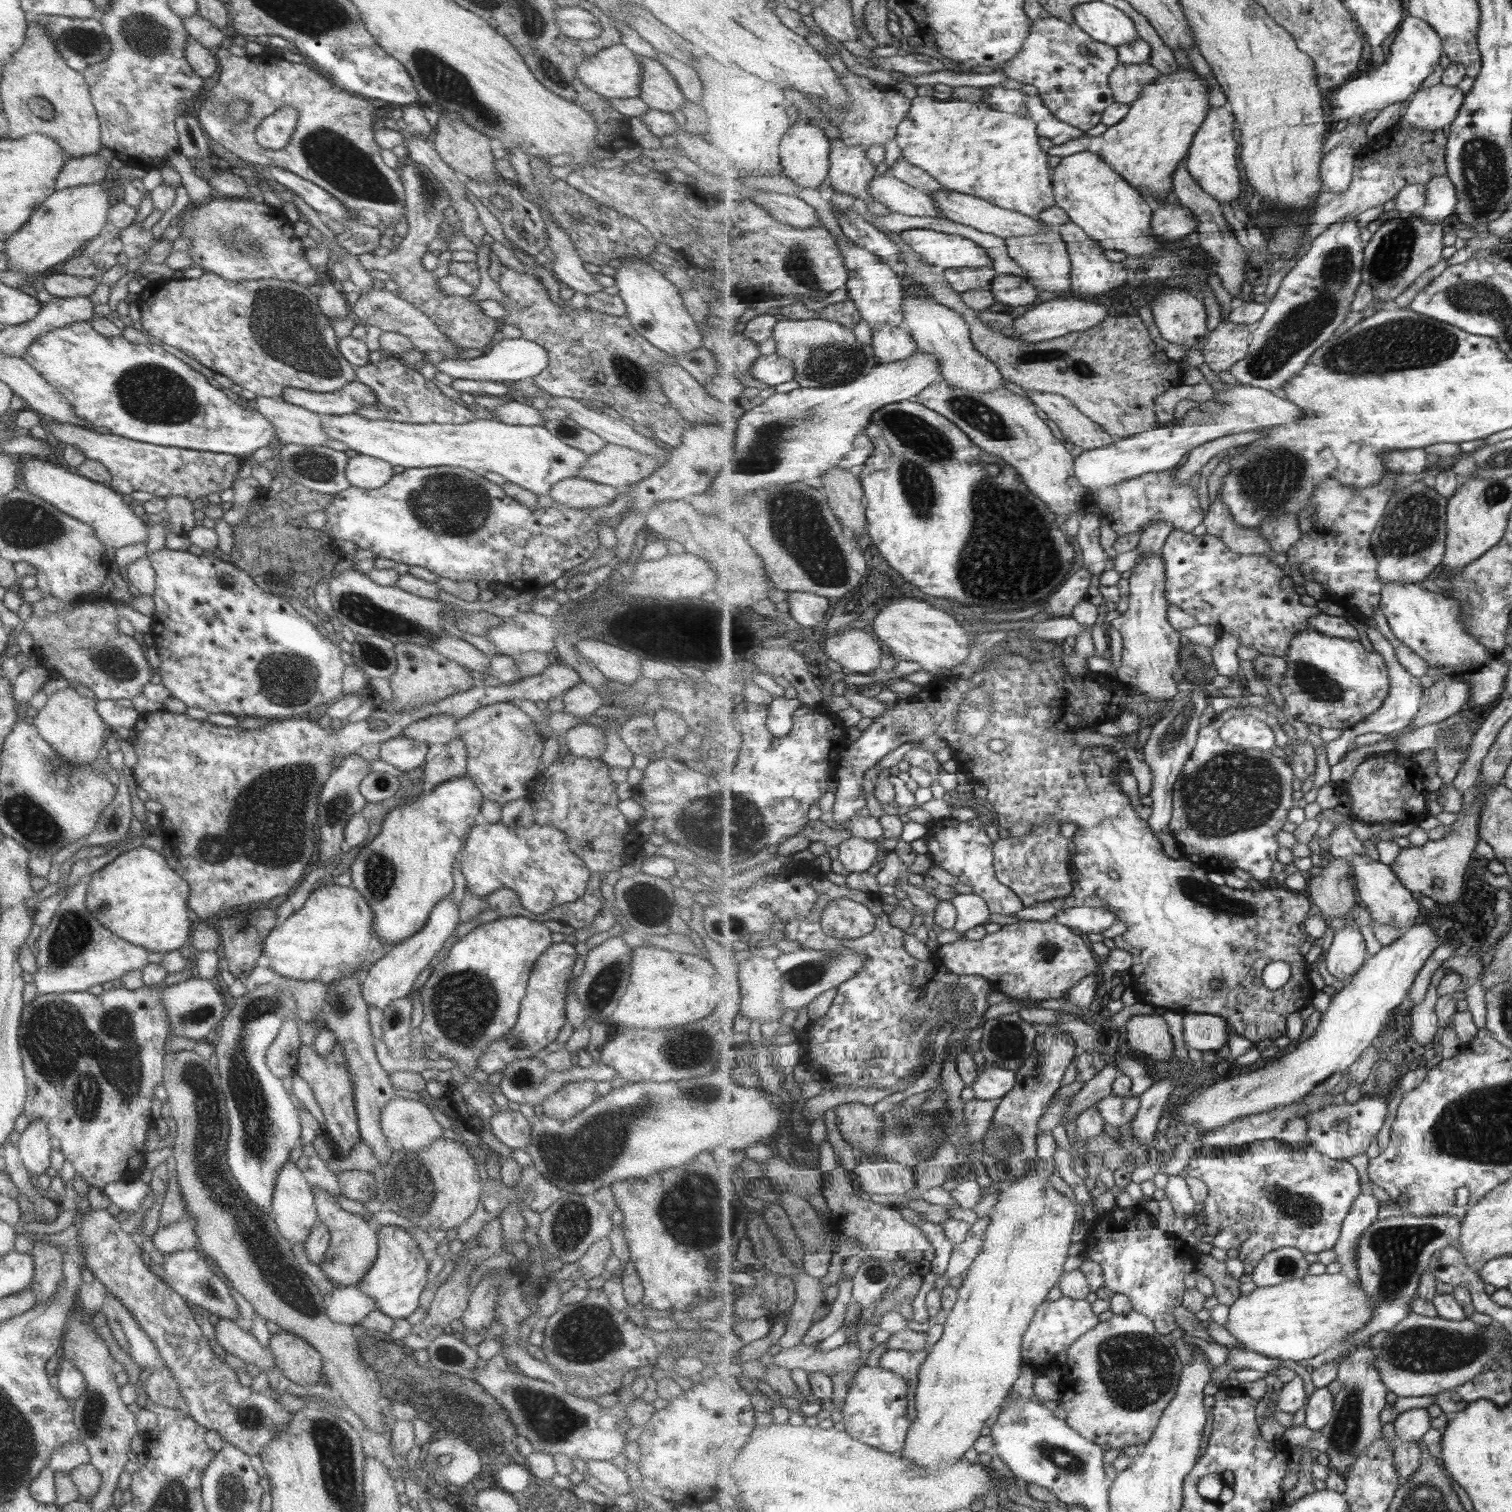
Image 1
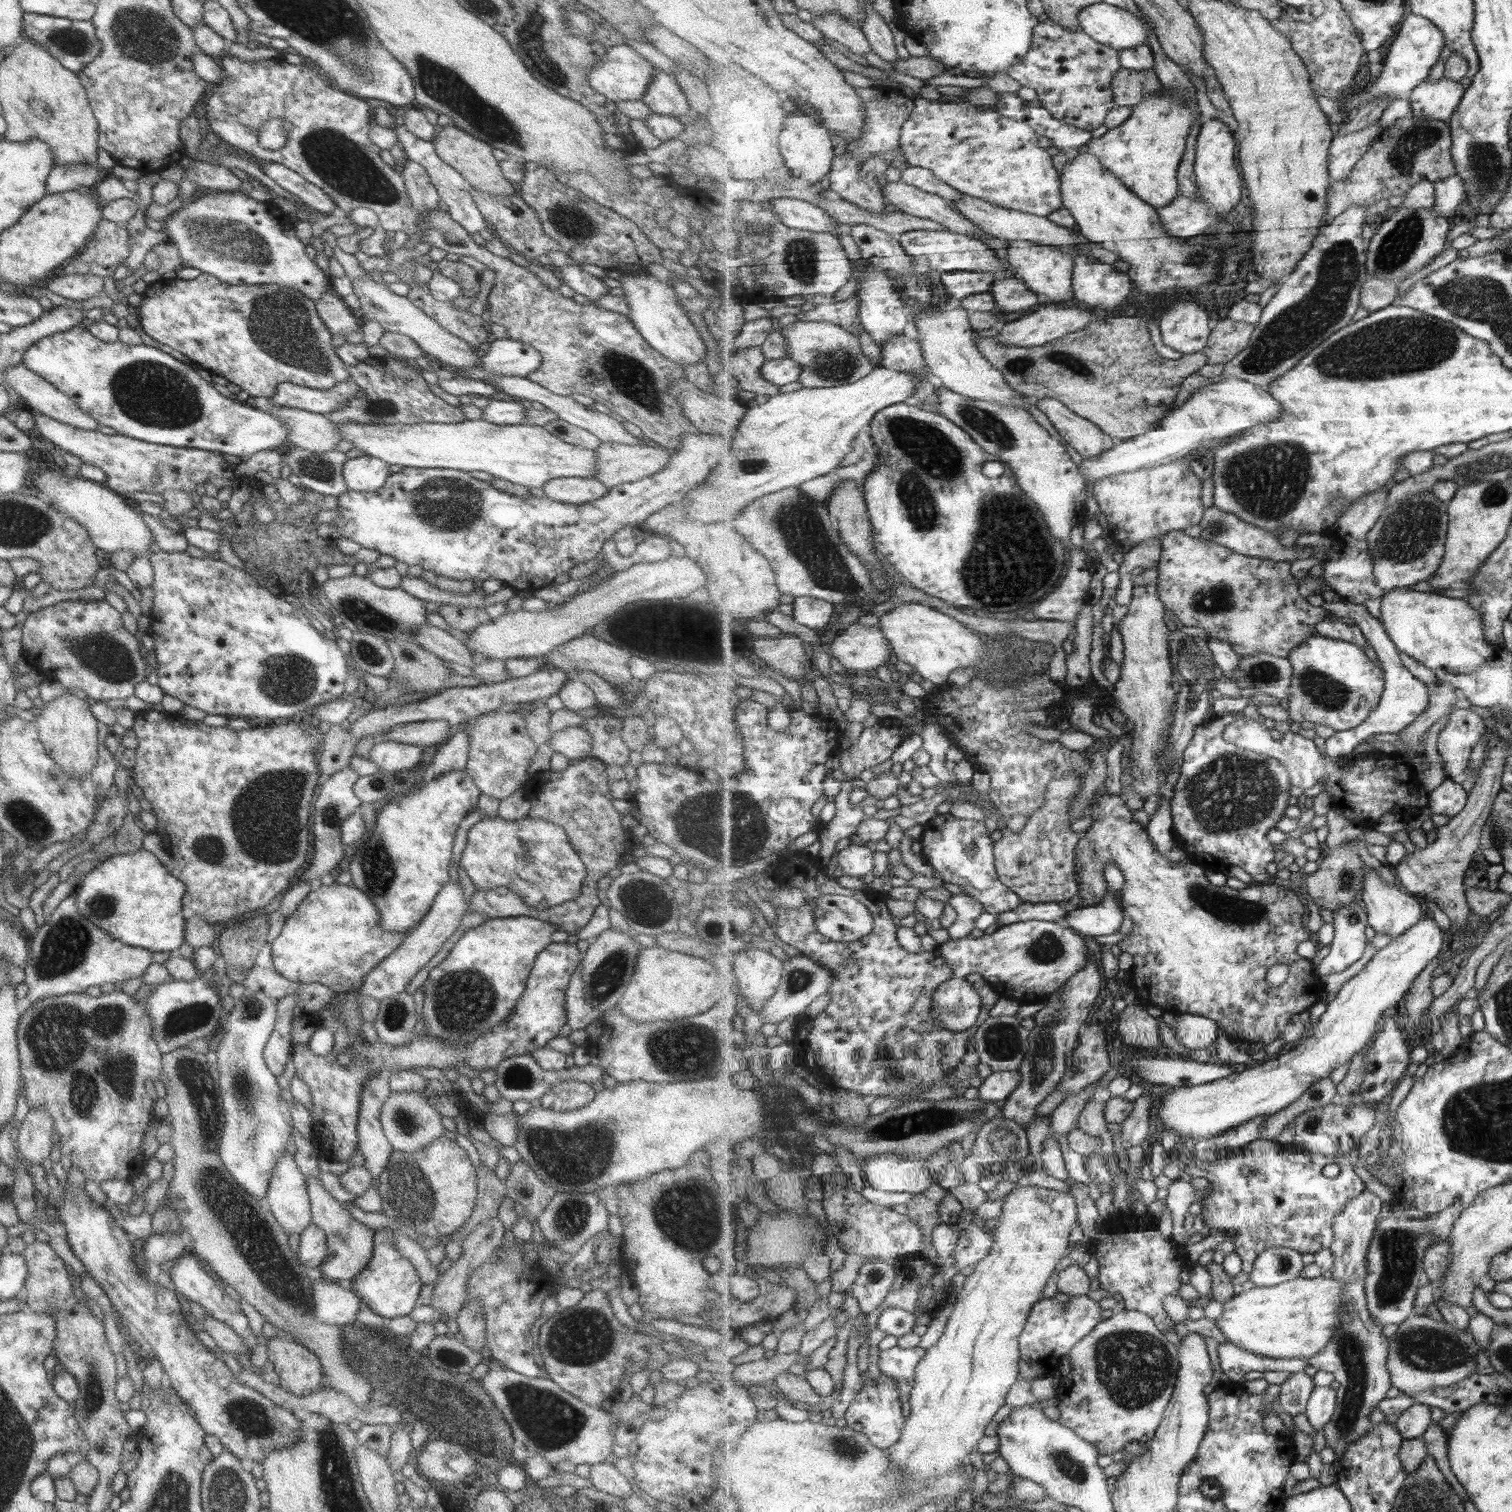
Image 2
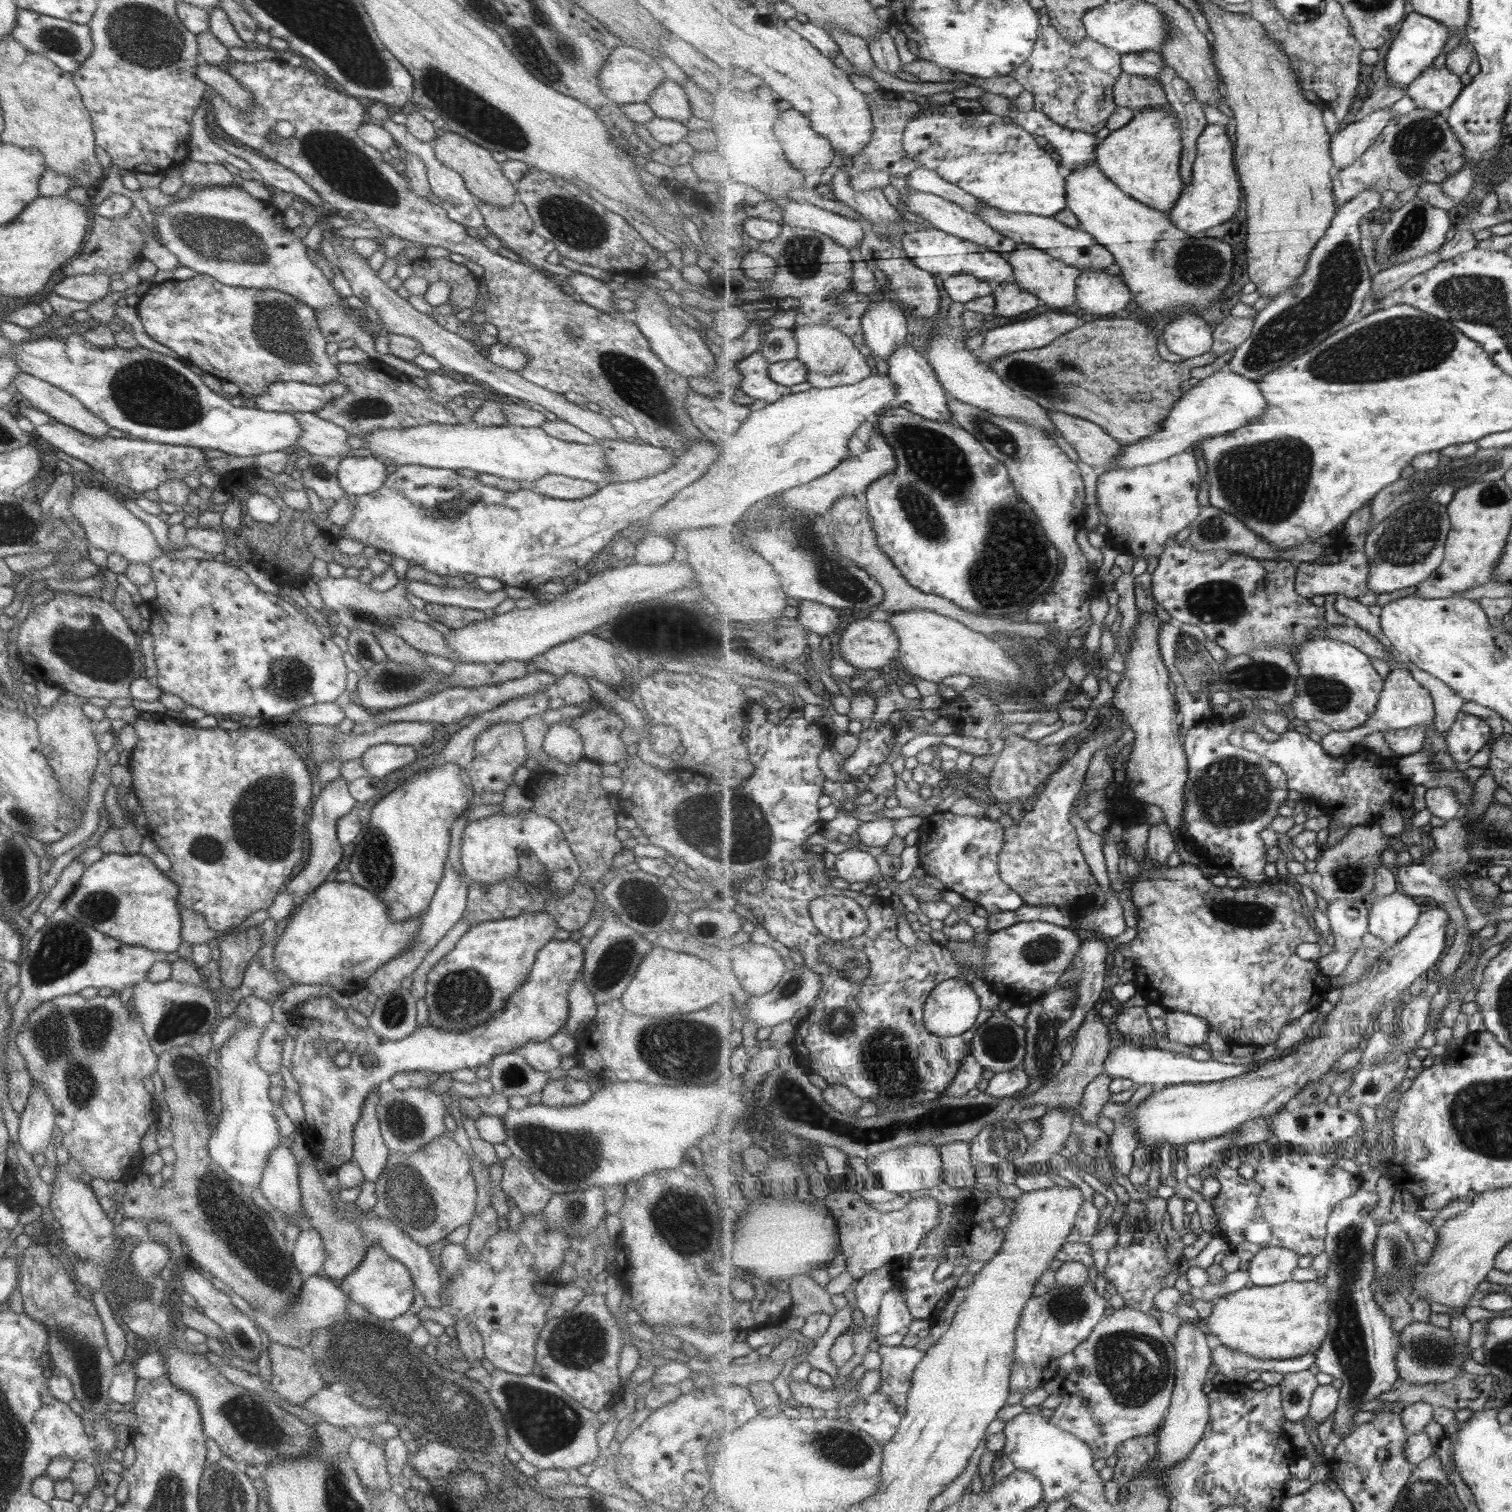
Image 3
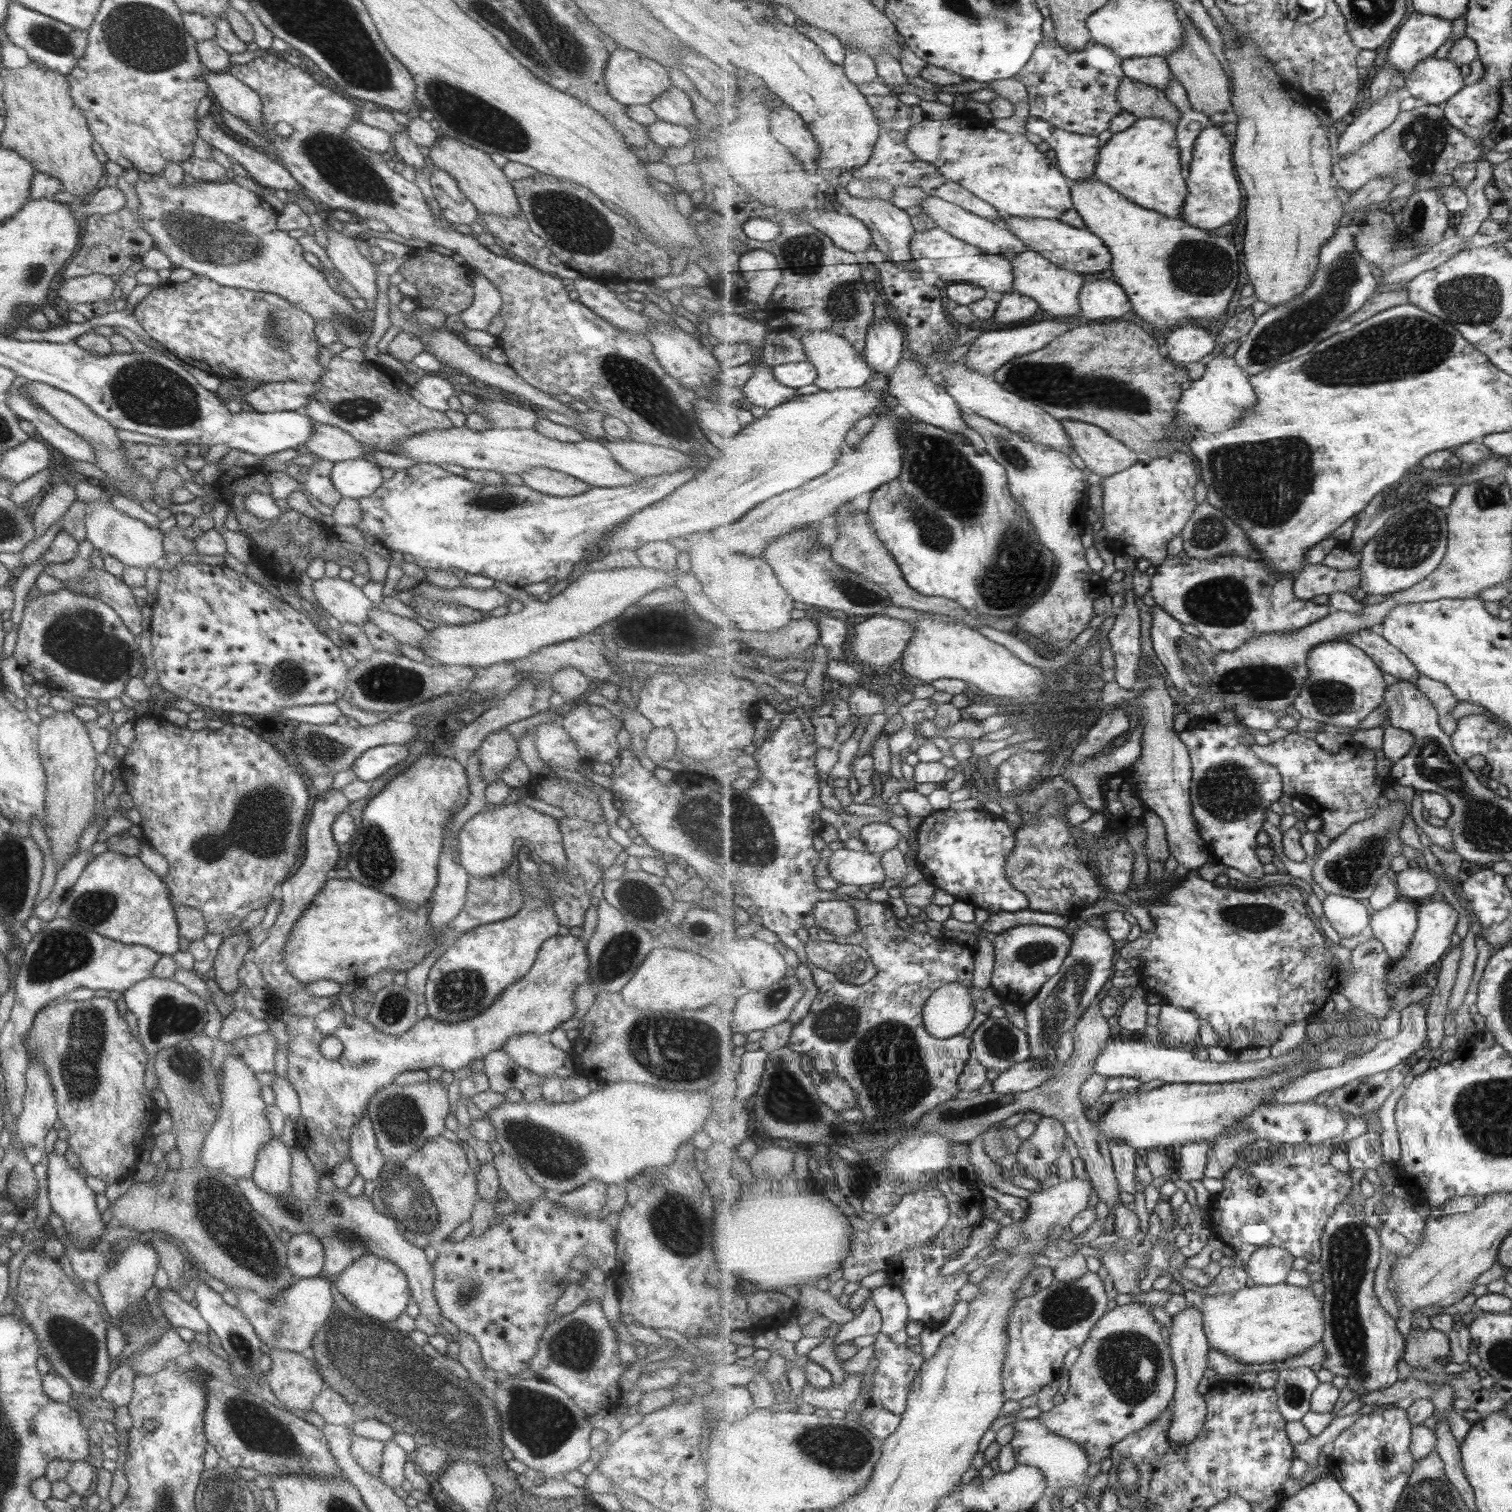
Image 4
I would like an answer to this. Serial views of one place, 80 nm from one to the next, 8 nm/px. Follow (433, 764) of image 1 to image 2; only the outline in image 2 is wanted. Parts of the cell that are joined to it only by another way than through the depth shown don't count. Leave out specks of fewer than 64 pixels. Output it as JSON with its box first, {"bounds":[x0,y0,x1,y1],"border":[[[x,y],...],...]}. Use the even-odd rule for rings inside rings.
{"bounds":[423,731,469,783],"border":[[[464,731],[452,732],[445,744],[438,747],[436,756],[431,756],[431,762],[423,772],[423,783],[437,779],[446,772],[465,769],[469,748],[467,736]]]}

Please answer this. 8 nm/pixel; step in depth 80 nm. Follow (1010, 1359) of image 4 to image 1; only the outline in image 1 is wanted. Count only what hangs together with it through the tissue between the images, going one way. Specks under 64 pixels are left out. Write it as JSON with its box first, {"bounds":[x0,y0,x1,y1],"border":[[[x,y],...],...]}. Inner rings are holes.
{"bounds":[1022,1296,1100,1373],"border":[[[1062,1296],[1056,1301],[1047,1299],[1035,1313],[1034,1322],[1023,1340],[1022,1354],[1025,1361],[1031,1361],[1041,1372],[1045,1373],[1055,1362],[1057,1354],[1067,1351],[1087,1332],[1090,1332],[1100,1323],[1099,1316],[1091,1310],[1091,1303],[1085,1298],[1079,1300],[1073,1297]]]}

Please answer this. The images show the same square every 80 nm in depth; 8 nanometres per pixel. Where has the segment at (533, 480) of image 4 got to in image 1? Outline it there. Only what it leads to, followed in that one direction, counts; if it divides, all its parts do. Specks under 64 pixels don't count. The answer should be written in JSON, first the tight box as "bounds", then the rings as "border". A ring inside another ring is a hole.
{"bounds":[548,476,619,510],"border":[[[573,476],[556,482],[548,490],[548,495],[553,502],[567,508],[589,510],[609,504],[619,492],[618,488]]]}

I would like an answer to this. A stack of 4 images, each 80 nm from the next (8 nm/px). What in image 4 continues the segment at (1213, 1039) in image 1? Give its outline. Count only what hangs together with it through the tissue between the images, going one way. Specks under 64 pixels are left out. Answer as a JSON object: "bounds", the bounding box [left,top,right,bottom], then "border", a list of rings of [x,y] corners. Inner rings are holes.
{"bounds":[1157,1004,1201,1052],"border":[[[1164,1004],[1158,1018],[1157,1028],[1161,1032],[1162,1040],[1167,1044],[1189,1052],[1198,1047],[1201,1020],[1195,1013]]]}

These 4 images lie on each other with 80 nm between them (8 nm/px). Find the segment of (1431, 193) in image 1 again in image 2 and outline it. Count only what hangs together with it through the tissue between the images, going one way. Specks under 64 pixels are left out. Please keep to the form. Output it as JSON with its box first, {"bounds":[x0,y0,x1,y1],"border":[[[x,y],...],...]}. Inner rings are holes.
{"bounds":[1432,176,1466,217],"border":[[[1462,176],[1447,177],[1434,182],[1436,201],[1432,206],[1439,214],[1449,217],[1457,212],[1457,208],[1466,199],[1466,186],[1462,181]]]}

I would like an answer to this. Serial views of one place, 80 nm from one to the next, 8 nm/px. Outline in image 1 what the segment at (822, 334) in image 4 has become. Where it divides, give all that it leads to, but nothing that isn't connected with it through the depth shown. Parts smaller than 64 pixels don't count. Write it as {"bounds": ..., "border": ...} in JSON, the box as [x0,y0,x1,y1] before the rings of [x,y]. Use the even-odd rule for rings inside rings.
{"bounds":[772,318,881,388],"border":[[[782,318],[772,336],[777,341],[777,354],[790,358],[795,366],[795,381],[800,388],[837,387],[851,384],[870,374],[881,363],[872,345],[864,344],[853,329],[831,320]]]}

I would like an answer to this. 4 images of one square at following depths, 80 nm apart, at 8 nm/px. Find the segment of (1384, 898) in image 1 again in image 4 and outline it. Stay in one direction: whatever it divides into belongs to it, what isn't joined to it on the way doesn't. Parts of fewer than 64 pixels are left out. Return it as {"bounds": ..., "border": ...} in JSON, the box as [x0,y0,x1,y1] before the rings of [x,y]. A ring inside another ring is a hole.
{"bounds":[1370,899,1417,961],"border":[[[1399,899],[1383,910],[1374,911],[1370,924],[1370,932],[1385,945],[1385,948],[1393,961],[1404,957],[1411,940],[1414,939],[1417,929],[1417,907],[1413,906],[1413,904],[1409,904],[1409,902],[1405,902],[1405,900]]]}

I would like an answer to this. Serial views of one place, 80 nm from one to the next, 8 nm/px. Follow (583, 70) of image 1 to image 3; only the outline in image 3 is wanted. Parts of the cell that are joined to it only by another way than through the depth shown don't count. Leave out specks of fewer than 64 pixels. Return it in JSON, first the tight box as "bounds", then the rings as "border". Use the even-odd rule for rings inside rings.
{"bounds":[597,45,665,104],"border":[[[620,45],[613,48],[605,57],[598,72],[597,84],[599,90],[615,104],[644,103],[654,88],[665,79],[663,71],[655,63],[655,59],[630,45]]]}

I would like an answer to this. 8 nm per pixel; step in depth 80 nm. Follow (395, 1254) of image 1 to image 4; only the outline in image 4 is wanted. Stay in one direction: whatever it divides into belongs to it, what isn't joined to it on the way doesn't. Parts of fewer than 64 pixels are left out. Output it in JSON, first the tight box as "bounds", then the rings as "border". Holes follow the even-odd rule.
{"bounds":[330,1254,410,1323],"border":[[[373,1254],[356,1257],[343,1273],[330,1280],[337,1292],[355,1306],[356,1313],[366,1315],[381,1323],[391,1323],[404,1312],[409,1302],[410,1292],[405,1276],[395,1264],[381,1260]]]}

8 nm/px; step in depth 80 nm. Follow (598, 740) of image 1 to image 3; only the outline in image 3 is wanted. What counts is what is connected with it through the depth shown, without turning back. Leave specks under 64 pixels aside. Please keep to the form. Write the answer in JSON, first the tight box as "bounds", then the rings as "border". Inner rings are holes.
{"bounds":[541,724,583,766],"border":[[[551,724],[547,726],[547,731],[543,736],[543,743],[541,743],[541,751],[547,758],[555,758],[558,762],[567,766],[571,766],[583,759],[583,744],[581,744],[581,737],[579,734],[569,728],[566,724]]]}

